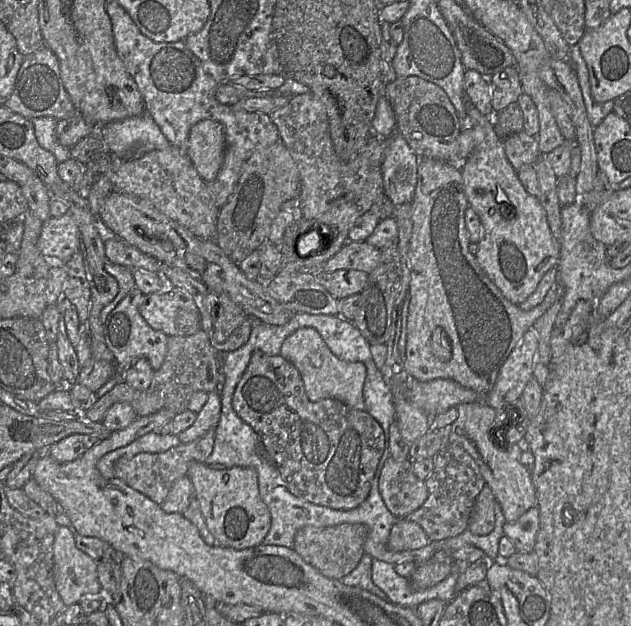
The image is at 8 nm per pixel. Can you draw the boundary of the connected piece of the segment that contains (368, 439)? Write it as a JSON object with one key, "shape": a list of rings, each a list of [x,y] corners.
{"shape":[[[260,350],[253,353],[237,384],[232,406],[239,417],[260,436],[261,448],[295,496],[336,510],[351,510],[366,500],[385,443],[381,425],[366,410],[354,409],[334,398],[312,402],[297,368],[280,354],[270,356]]]}

